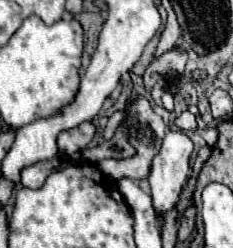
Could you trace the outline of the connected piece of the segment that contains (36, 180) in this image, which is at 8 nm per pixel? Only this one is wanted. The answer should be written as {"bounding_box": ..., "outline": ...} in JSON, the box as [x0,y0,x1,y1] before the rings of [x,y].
{"bounding_box":[20,161,56,189],"outline":[[[42,161],[42,163],[36,163],[36,165],[30,165],[22,171],[22,181],[20,185],[22,187],[28,187],[28,189],[38,189],[40,185],[44,185],[46,177],[56,169],[56,163],[50,163],[50,161]]]}

